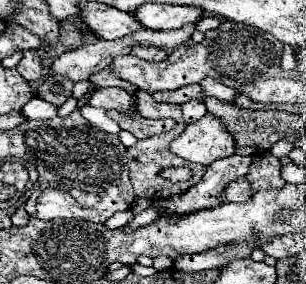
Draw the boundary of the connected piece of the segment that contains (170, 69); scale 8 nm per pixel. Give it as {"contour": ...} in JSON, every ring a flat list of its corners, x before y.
{"contour":[[222,20,216,30,204,34,200,44,182,44,164,62,150,64,132,54,124,54,116,56,108,68,114,76,134,84,138,90,148,94,158,90,178,90,186,84,202,82,204,78,214,78,232,88,242,88,250,82,280,78,280,40,264,30,248,28,232,20]]}

